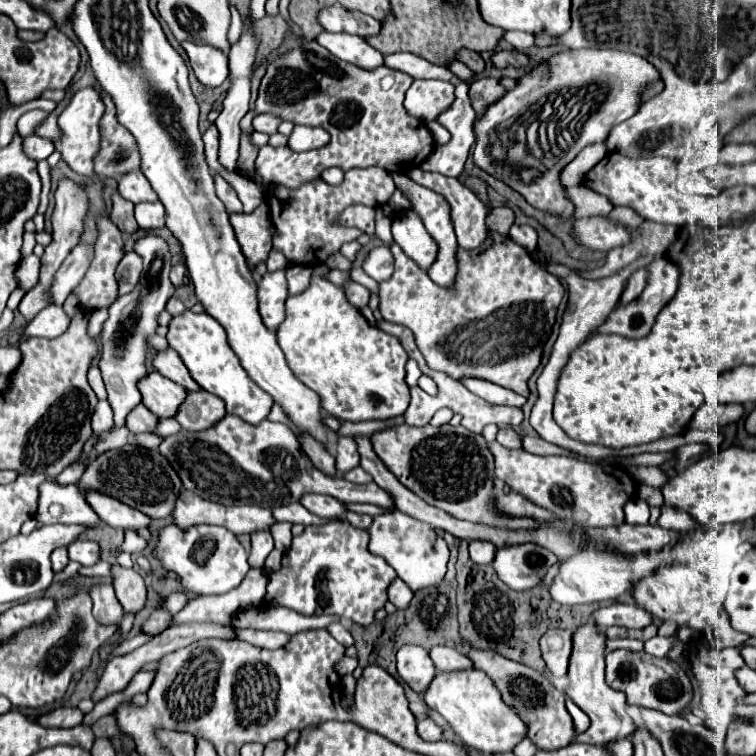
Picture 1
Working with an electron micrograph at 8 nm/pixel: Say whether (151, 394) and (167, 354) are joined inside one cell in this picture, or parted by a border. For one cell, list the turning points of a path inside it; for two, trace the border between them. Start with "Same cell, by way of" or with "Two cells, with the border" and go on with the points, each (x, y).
Two cells, with the border (156, 370), (160, 375), (171, 379), (174, 383), (181, 385), (187, 390)

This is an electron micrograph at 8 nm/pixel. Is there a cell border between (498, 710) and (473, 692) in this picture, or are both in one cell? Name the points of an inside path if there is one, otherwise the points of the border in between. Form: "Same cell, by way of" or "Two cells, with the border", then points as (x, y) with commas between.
Same cell, by way of (483, 705)

